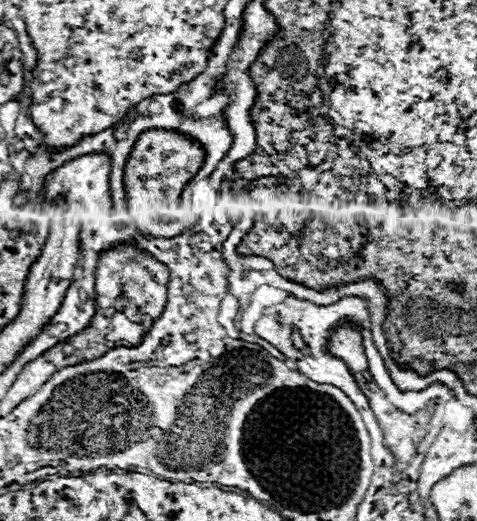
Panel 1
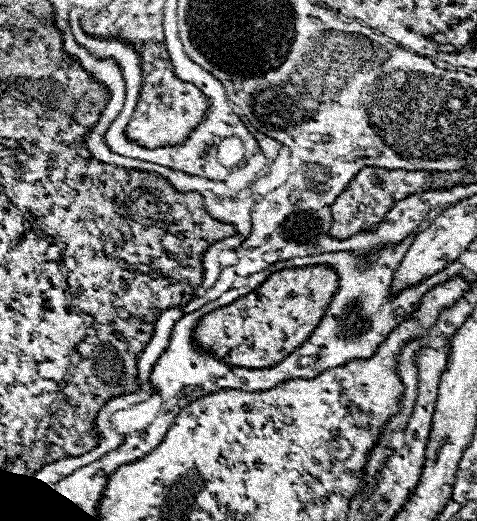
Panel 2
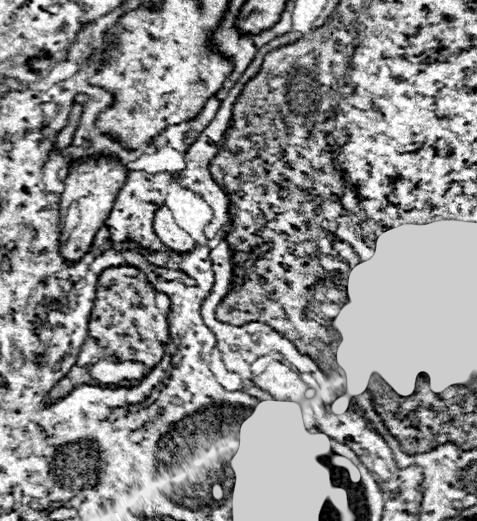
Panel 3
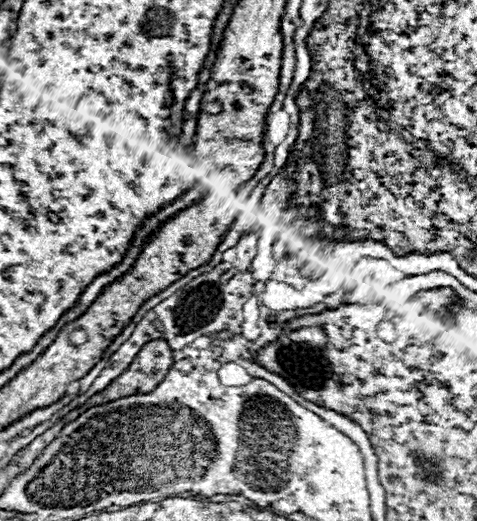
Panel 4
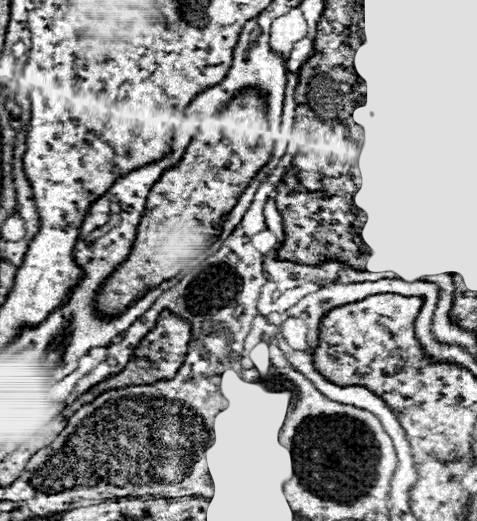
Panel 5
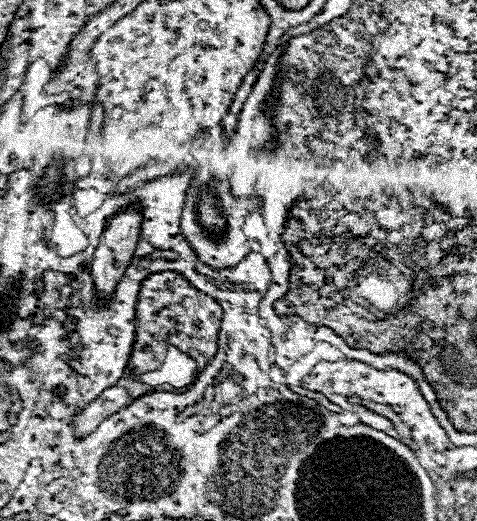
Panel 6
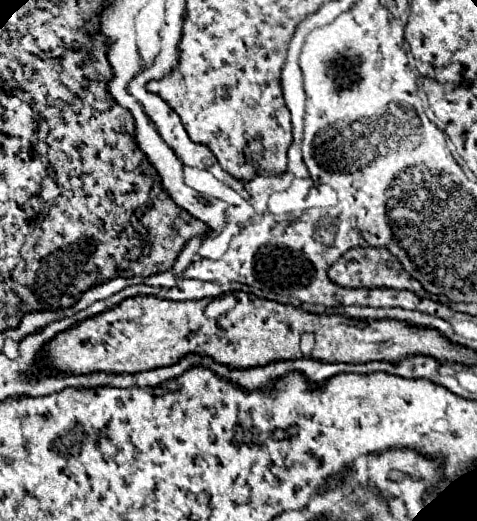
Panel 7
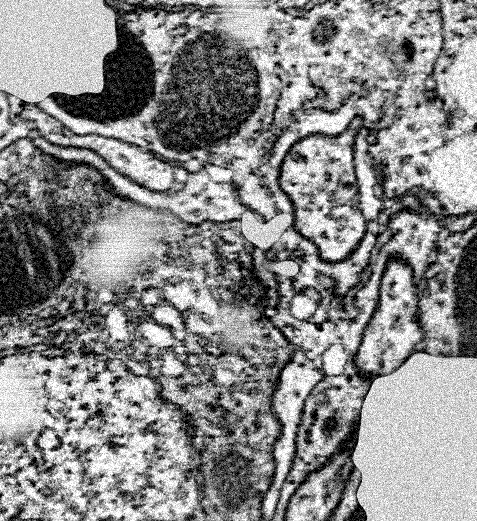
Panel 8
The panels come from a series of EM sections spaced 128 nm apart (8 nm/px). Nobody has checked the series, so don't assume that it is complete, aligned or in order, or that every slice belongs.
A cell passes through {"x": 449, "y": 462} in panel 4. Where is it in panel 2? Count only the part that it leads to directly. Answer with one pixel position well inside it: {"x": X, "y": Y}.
{"x": 167, "y": 108}

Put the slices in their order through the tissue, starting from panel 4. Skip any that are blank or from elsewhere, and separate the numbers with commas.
4, 7, 5, 2, 1, 6, 3, 8

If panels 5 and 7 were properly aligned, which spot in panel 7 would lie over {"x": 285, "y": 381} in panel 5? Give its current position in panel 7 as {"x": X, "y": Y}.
{"x": 313, "y": 155}

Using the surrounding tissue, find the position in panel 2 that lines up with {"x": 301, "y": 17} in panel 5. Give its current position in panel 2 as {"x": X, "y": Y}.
{"x": 96, "y": 436}

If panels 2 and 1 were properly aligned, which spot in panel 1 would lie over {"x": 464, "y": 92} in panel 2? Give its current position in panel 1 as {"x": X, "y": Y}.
{"x": 73, "y": 450}

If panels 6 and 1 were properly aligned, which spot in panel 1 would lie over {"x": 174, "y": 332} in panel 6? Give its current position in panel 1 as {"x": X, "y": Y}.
{"x": 122, "y": 291}

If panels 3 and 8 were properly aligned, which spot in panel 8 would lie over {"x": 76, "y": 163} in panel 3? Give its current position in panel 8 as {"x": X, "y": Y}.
{"x": 420, "y": 326}

